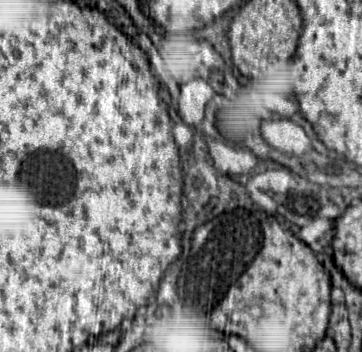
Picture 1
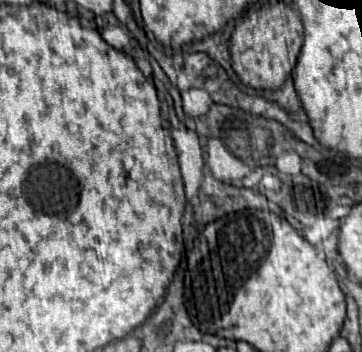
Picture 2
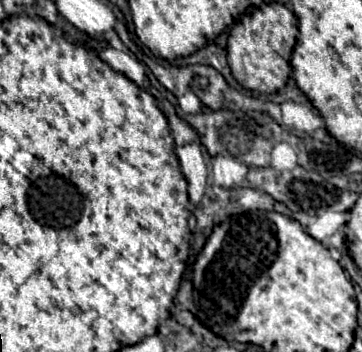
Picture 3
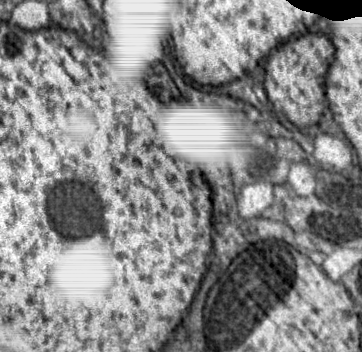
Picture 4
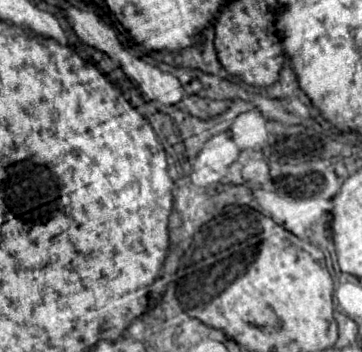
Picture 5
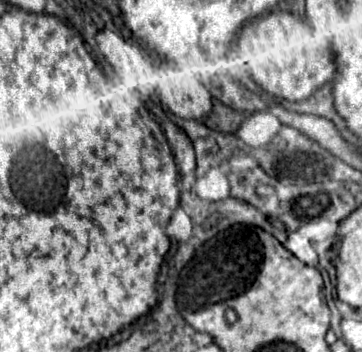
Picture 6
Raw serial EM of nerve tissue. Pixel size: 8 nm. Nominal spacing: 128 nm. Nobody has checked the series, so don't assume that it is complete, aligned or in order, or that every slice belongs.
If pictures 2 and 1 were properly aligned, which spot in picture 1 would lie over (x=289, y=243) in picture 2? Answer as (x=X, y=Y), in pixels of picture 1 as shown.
(x=285, y=242)

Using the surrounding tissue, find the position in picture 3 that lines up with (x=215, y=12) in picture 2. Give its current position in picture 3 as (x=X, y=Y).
(x=206, y=14)

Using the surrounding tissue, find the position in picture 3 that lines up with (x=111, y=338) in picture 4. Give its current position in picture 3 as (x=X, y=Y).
(x=106, y=326)

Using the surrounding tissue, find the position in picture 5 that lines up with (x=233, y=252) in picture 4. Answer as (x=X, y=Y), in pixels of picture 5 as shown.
(x=194, y=215)

